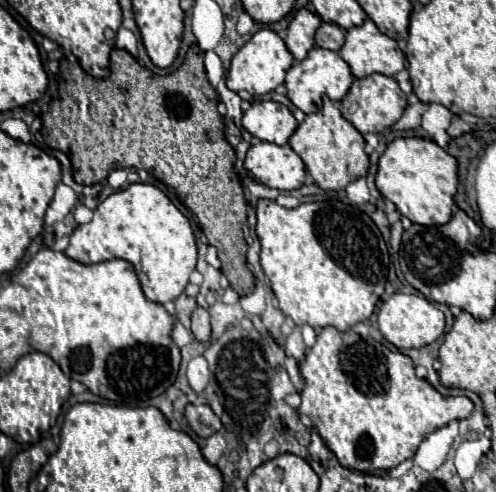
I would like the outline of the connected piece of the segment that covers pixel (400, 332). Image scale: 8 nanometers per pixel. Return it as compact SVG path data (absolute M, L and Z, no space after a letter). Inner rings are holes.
M394 293L378 307L378 327L384 339L388 339L398 349L418 349L430 345L444 333L444 313L438 311L426 297Z

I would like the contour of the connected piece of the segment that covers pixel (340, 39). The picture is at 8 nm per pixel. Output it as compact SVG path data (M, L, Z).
M322 23L318 27L318 31L316 31L314 41L316 41L318 47L338 51L342 47L342 43L344 43L344 29L340 29L334 23Z

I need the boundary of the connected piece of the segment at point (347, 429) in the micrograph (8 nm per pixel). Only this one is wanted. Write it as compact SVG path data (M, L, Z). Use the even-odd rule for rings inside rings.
M334 327L320 329L314 347L306 351L306 359L300 363L300 375L304 379L304 389L300 393L302 403L298 413L308 415L314 421L326 447L338 457L338 463L346 469L374 471L390 469L402 461L414 457L420 441L436 431L438 427L450 423L452 419L470 416L474 403L466 396L442 396L426 379L414 375L414 363L410 357L398 351L390 351L372 337L362 339L360 335L340 333Z

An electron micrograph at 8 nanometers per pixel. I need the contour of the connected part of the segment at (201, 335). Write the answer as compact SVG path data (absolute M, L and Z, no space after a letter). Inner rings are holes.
M196 307L192 313L192 333L200 343L208 343L210 339L210 317L202 307Z

